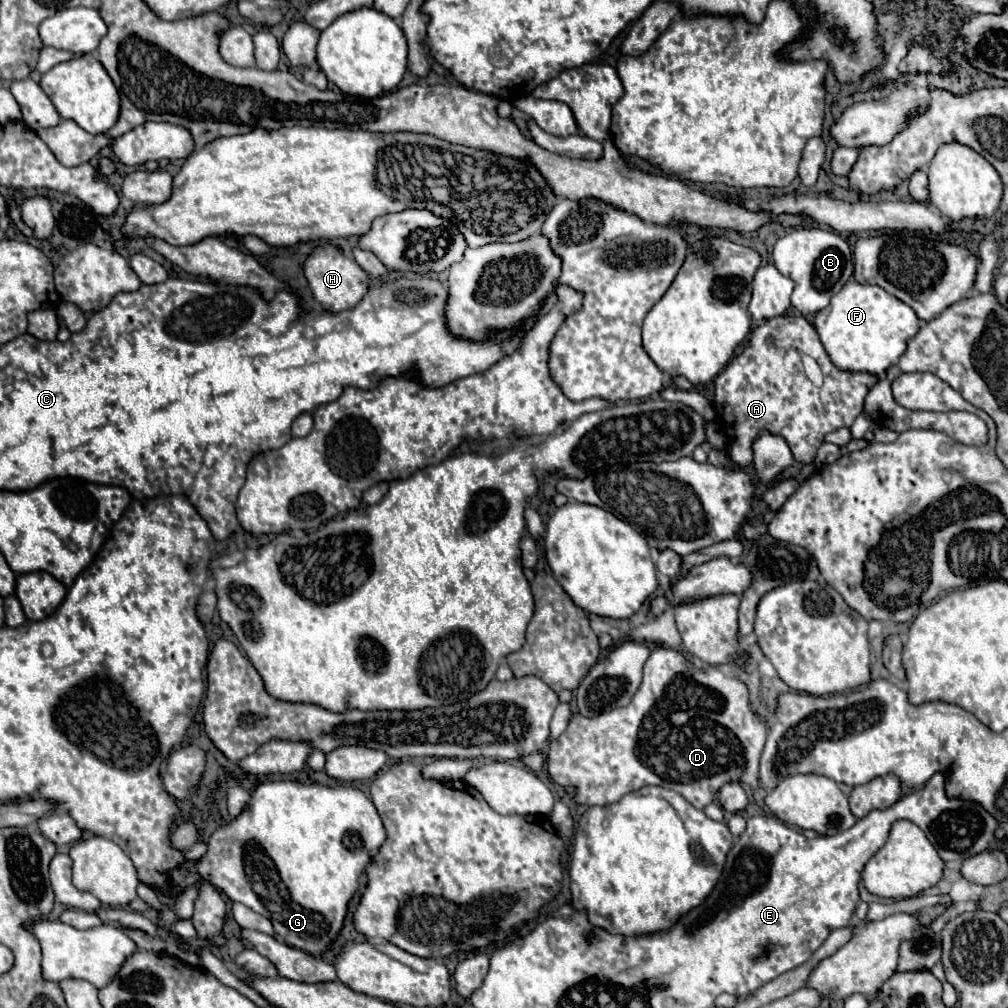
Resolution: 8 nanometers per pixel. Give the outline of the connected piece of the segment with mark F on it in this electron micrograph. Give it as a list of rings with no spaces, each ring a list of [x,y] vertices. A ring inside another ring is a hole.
[[[849,280],[831,298],[831,304],[817,312],[813,326],[825,352],[839,370],[883,376],[905,352],[907,340],[919,332],[921,324],[911,306],[903,304],[883,288]]]

